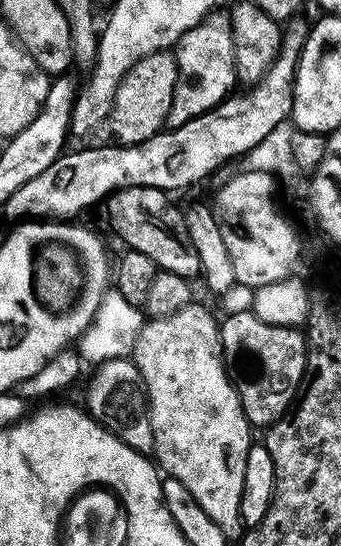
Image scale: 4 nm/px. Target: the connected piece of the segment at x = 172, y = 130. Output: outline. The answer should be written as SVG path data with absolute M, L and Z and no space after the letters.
M296 16L282 27L283 43L279 45L279 54L273 60L271 67L265 72L259 82L250 87L248 94L228 96L213 110L189 119L185 124L164 129L154 134L149 140L132 146L95 146L92 150L75 150L72 154L63 152L53 164L41 172L39 176L29 180L21 189L22 196L27 197L26 217L31 220L75 220L82 210L98 204L102 198L110 199L116 192L122 192L131 186L148 186L158 190L176 192L207 178L218 166L227 161L238 159L250 152L253 147L273 130L278 122L291 117L291 104L293 100L293 84L295 83L295 69L299 63L301 48L307 39L309 29L308 19Z

